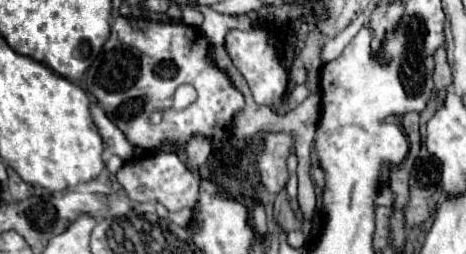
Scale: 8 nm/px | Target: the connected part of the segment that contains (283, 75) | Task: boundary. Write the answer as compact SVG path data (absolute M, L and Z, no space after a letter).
M255 26L253 30L231 30L225 38L225 50L233 62L233 66L243 74L247 80L247 86L253 94L253 100L263 106L273 106L287 88L287 68L283 60L279 58L279 52L275 48L275 40L271 36L271 30L265 26Z

